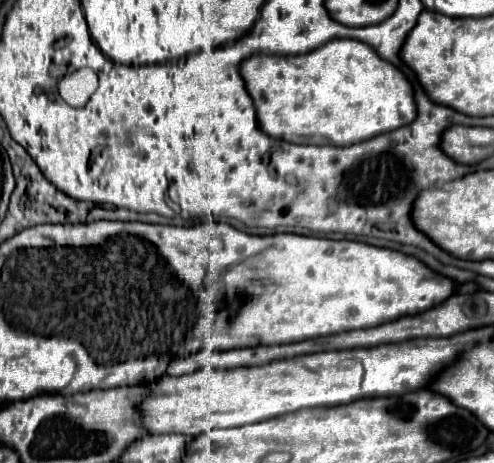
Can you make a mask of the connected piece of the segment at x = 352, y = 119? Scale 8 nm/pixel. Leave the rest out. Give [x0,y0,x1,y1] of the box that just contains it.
[240,38,416,146]

